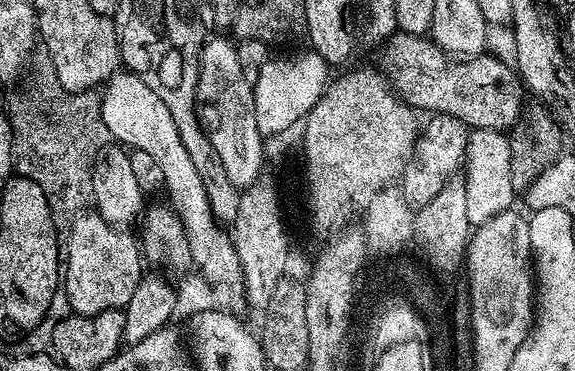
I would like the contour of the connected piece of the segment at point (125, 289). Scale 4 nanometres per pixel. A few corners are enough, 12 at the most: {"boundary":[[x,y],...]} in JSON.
{"boundary":[[75,215],[64,290],[75,315],[125,309],[144,278],[131,232]]}

